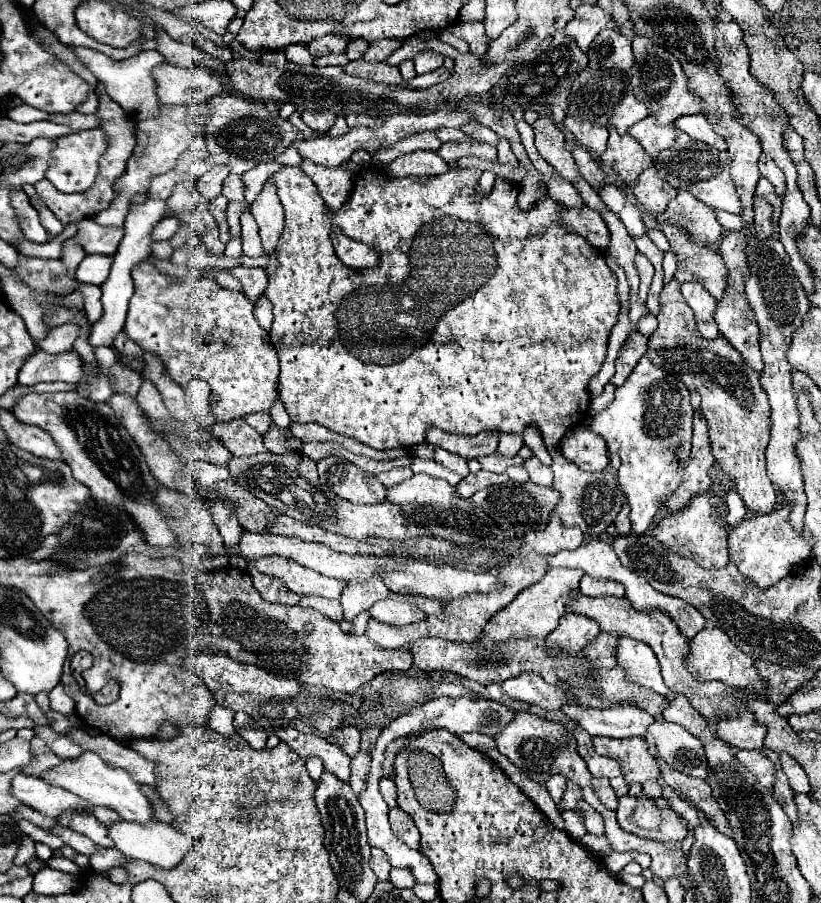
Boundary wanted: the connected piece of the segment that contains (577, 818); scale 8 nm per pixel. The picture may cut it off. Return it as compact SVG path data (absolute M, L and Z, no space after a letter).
M577 810L565 812L565 814L563 814L563 820L565 820L565 830L567 830L575 840L579 840L579 838L585 834L583 814L579 814Z

